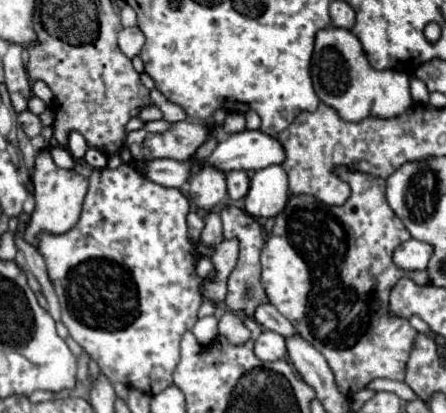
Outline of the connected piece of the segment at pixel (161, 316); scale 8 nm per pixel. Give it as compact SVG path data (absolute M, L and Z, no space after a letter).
M120 165L118 169L108 169L108 167L94 169L92 175L88 177L88 181L90 181L90 187L88 187L88 195L86 195L86 203L84 203L80 221L64 235L42 233L38 251L46 259L48 275L54 283L56 295L58 295L60 305L62 305L62 323L70 331L70 337L94 361L98 361L102 373L108 377L110 383L124 383L126 387L138 389L146 395L158 395L158 393L162 393L162 389L172 385L172 373L180 361L180 339L182 339L184 331L190 331L194 327L194 323L198 321L198 309L204 301L204 297L202 297L202 283L204 281L196 275L196 267L194 267L200 259L200 253L198 253L196 245L190 241L188 225L186 225L186 215L190 211L190 205L188 205L188 199L178 189L168 189L168 187L162 187L162 185L150 181L146 175L138 173L132 165Z

